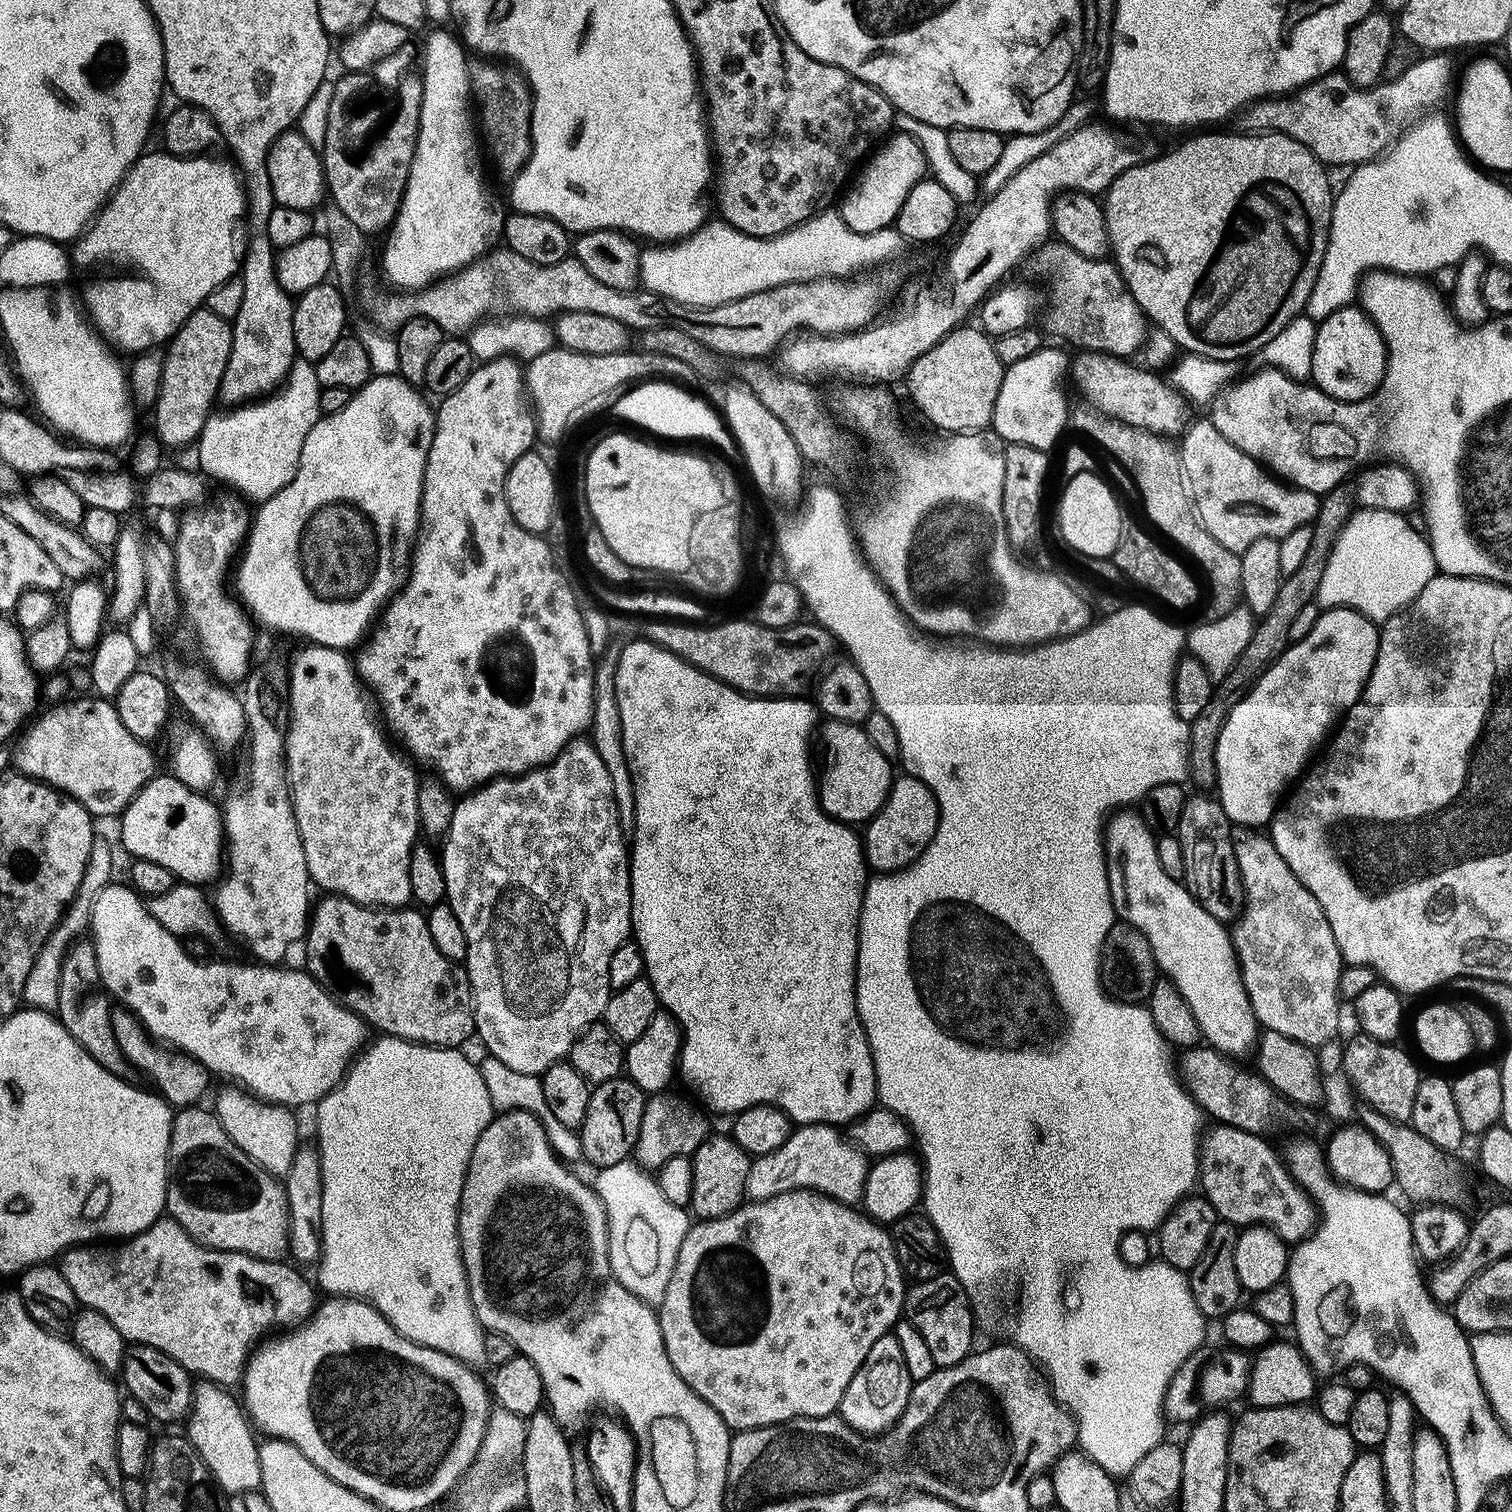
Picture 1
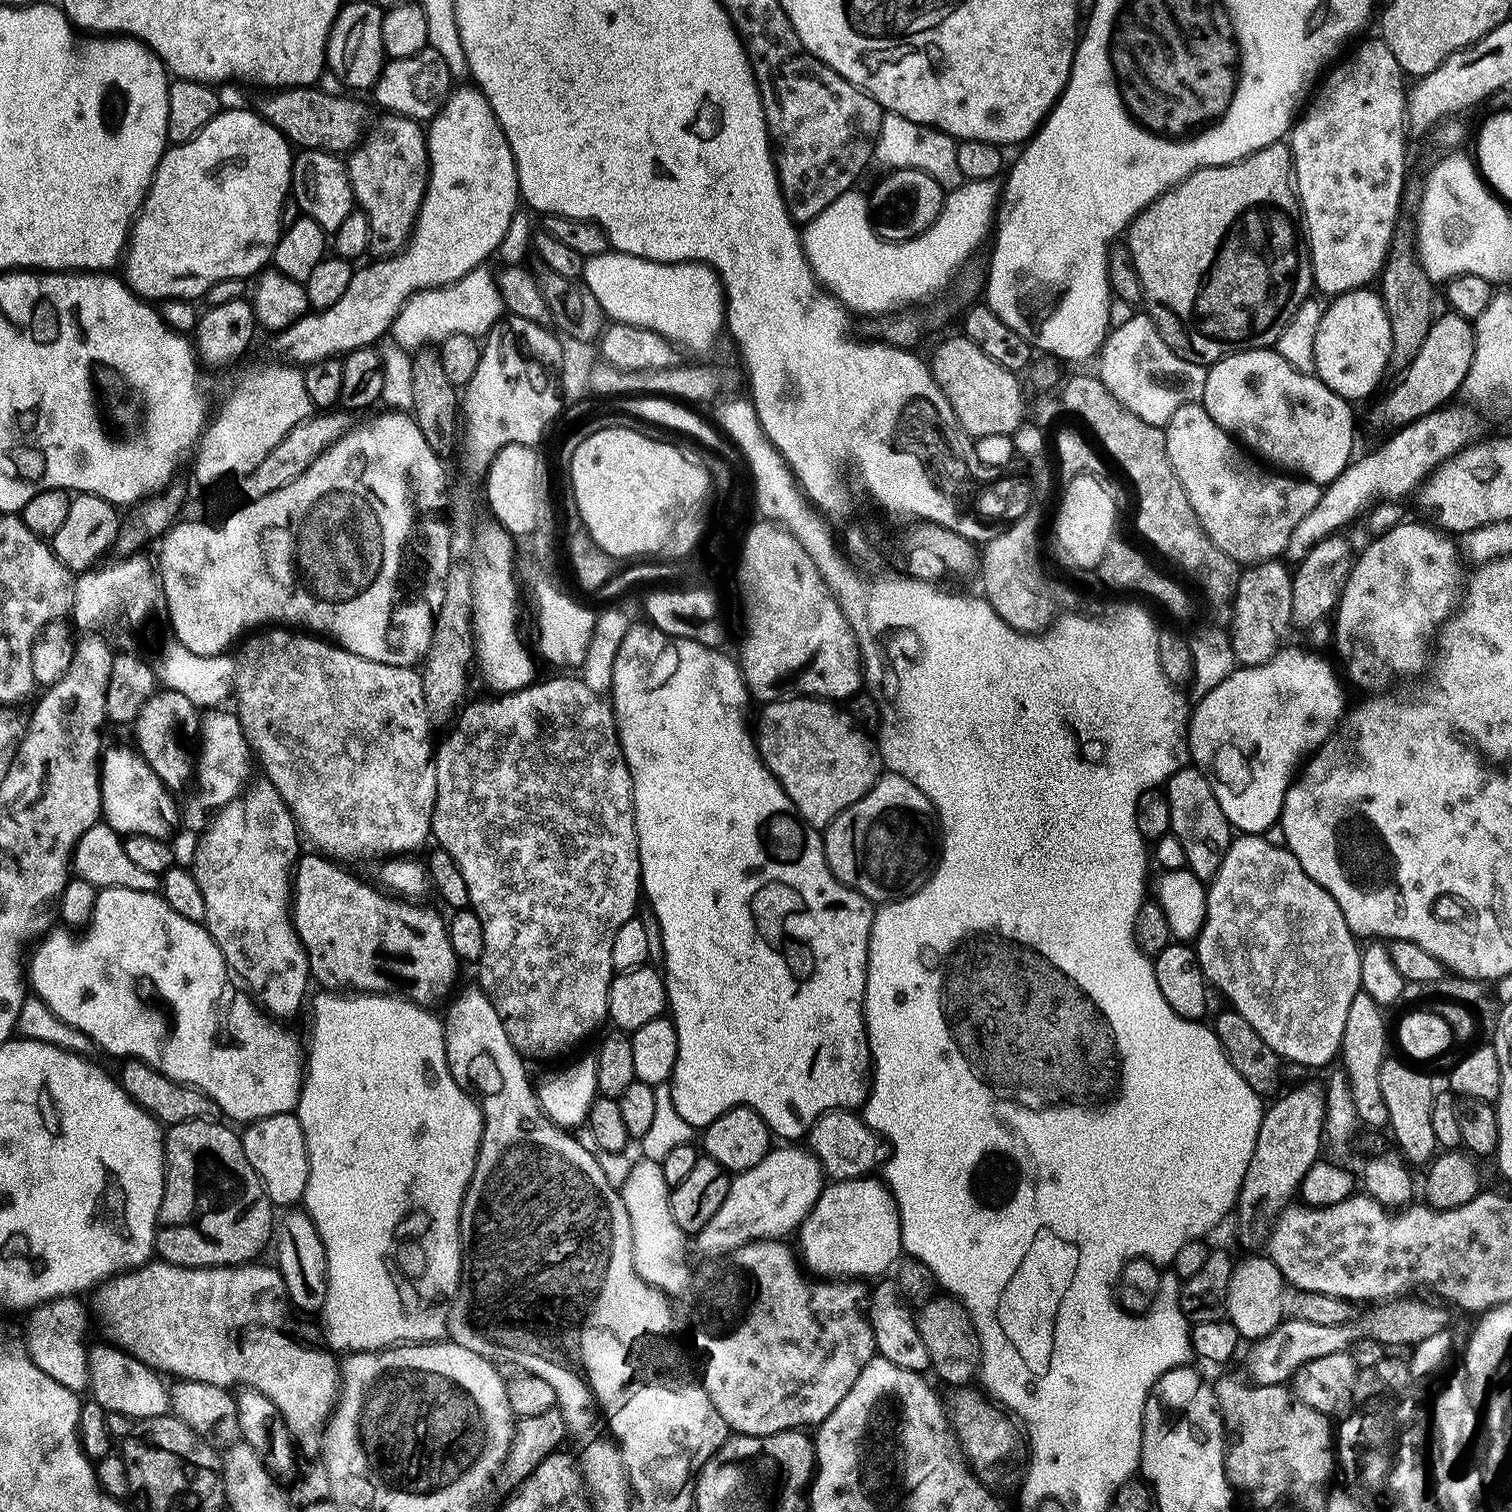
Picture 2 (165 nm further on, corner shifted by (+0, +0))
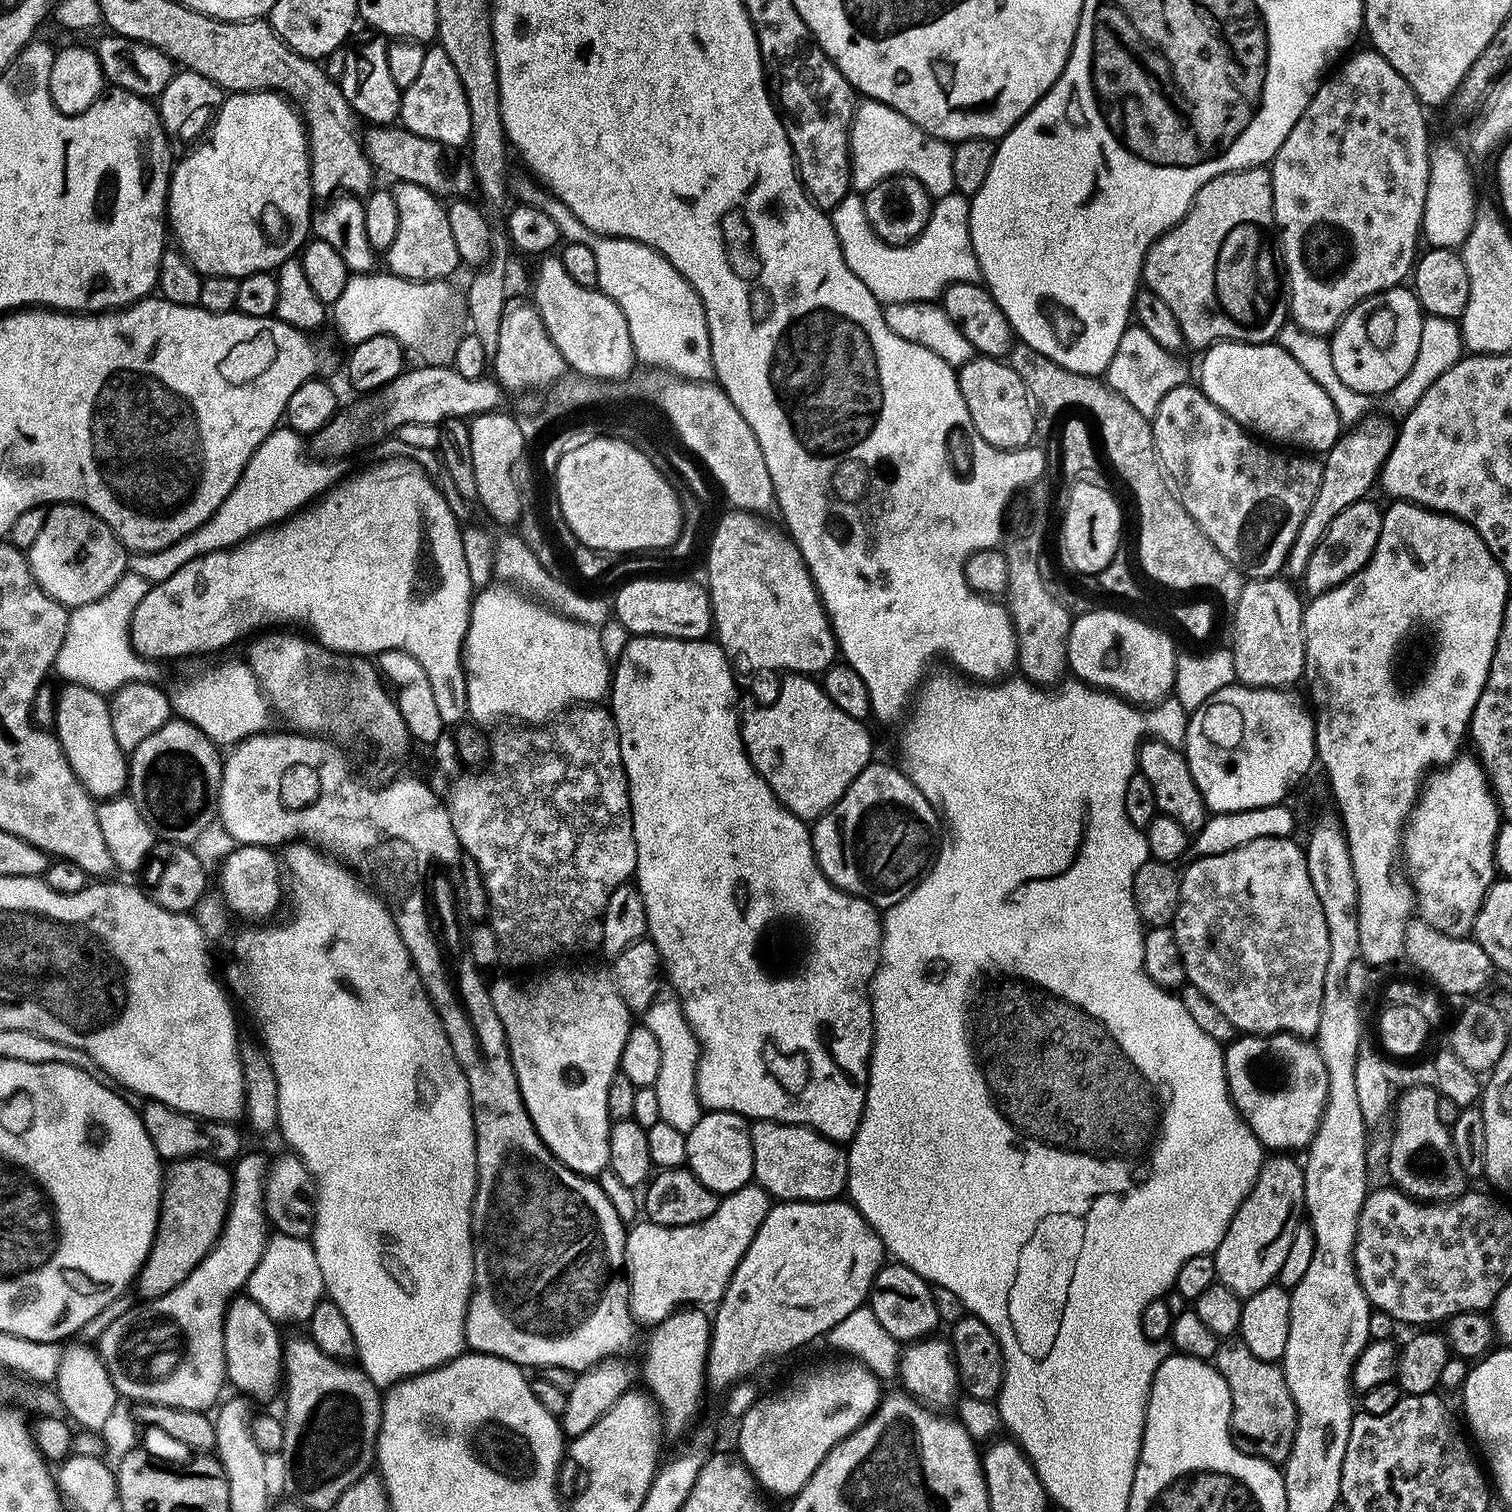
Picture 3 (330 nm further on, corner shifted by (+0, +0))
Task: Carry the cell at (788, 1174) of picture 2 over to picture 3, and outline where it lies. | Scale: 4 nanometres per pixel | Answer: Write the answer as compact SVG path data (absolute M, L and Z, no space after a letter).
M753 1182L736 1192L727 1193L714 1214L697 1224L673 1228L651 1222L636 1224L633 1228L631 1225L624 1243L624 1268L628 1282L628 1308L632 1311L633 1321L640 1326L655 1326L681 1306L712 1306L720 1301L742 1254L746 1254L750 1242L754 1242L754 1234L758 1234L758 1226L762 1226L762 1218L766 1218L769 1207L770 1195Z

